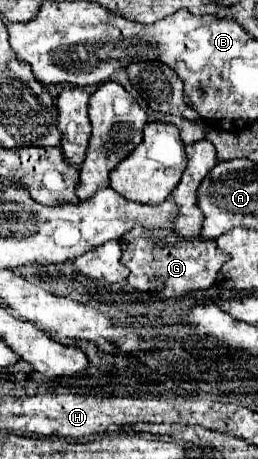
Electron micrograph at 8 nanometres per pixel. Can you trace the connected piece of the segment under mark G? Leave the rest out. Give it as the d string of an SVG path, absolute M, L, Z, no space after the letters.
M200 140L200 142L194 142L194 144L186 146L186 152L188 152L188 168L184 170L184 176L182 176L180 184L170 194L170 198L178 206L178 212L176 212L178 216L174 220L174 226L178 226L178 236L182 236L182 240L178 244L172 244L172 246L170 244L168 246L166 244L158 246L150 238L148 230L142 228L140 224L134 226L130 232L126 232L120 238L122 264L126 268L130 268L130 276L128 276L130 286L134 286L138 290L146 290L150 294L162 294L162 296L168 296L168 298L172 298L172 296L188 296L190 292L210 288L214 284L222 264L230 260L230 254L218 250L216 240L200 238L204 214L196 204L198 184L218 164L216 150L214 150L212 142Z

